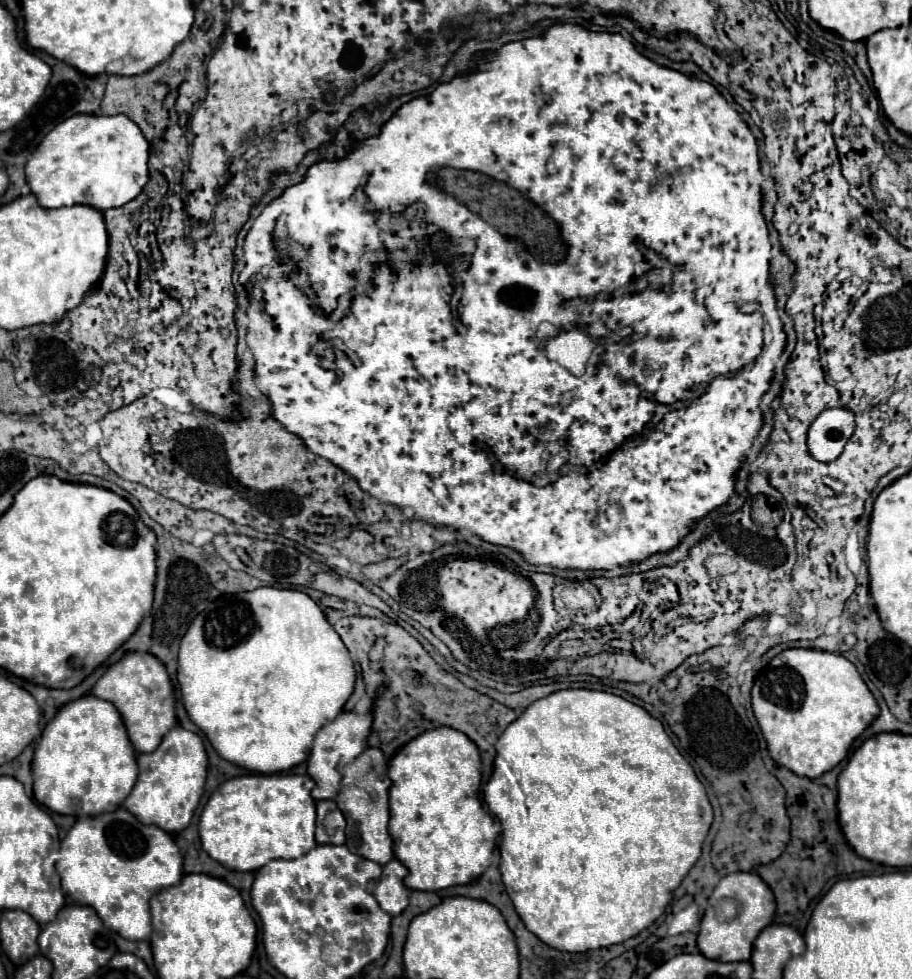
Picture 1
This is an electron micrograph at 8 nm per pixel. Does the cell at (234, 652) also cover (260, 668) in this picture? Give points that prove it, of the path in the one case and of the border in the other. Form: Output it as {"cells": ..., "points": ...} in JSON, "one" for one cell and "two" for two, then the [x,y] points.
{"cells":"one","points":[[244,667]]}

